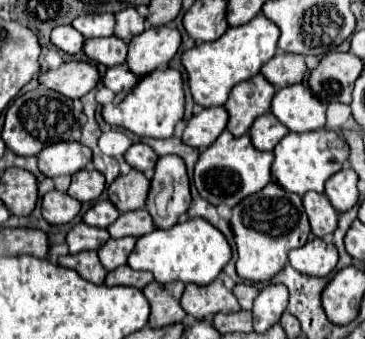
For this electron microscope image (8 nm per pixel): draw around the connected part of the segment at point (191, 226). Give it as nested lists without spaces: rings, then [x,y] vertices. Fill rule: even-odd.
[[[190,218],[188,222],[178,222],[168,230],[152,230],[138,238],[134,250],[128,256],[128,266],[134,270],[148,270],[154,274],[156,282],[184,282],[206,286],[218,278],[222,268],[232,258],[232,250],[226,238],[202,218]]]

